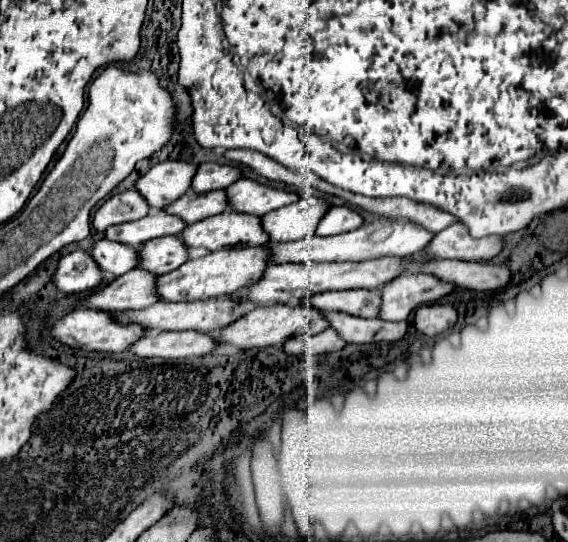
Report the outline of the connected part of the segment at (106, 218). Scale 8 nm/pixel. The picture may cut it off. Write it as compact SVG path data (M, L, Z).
M131 189L125 193L117 193L109 201L105 201L97 209L93 225L97 231L105 231L111 225L143 219L147 213L149 213L147 201L141 197L137 189Z

